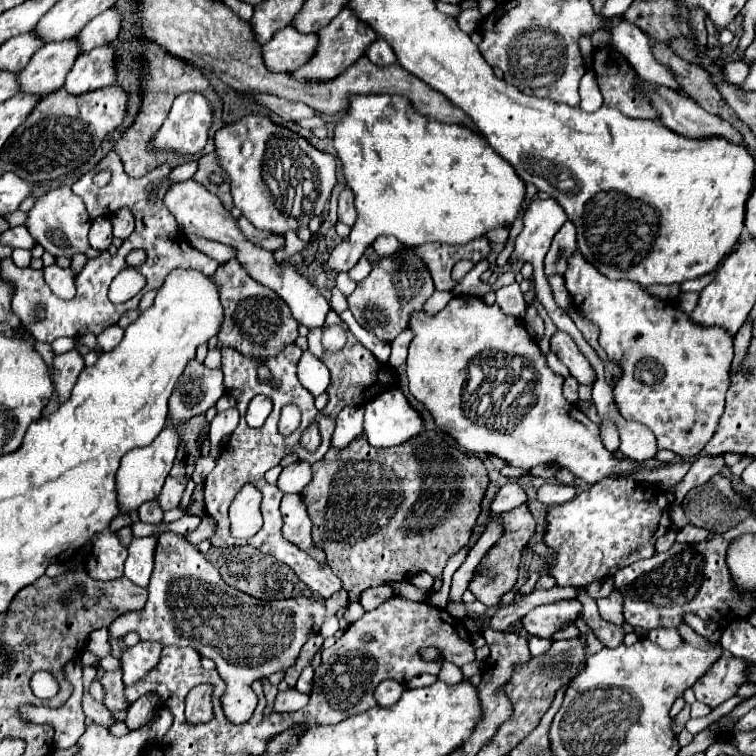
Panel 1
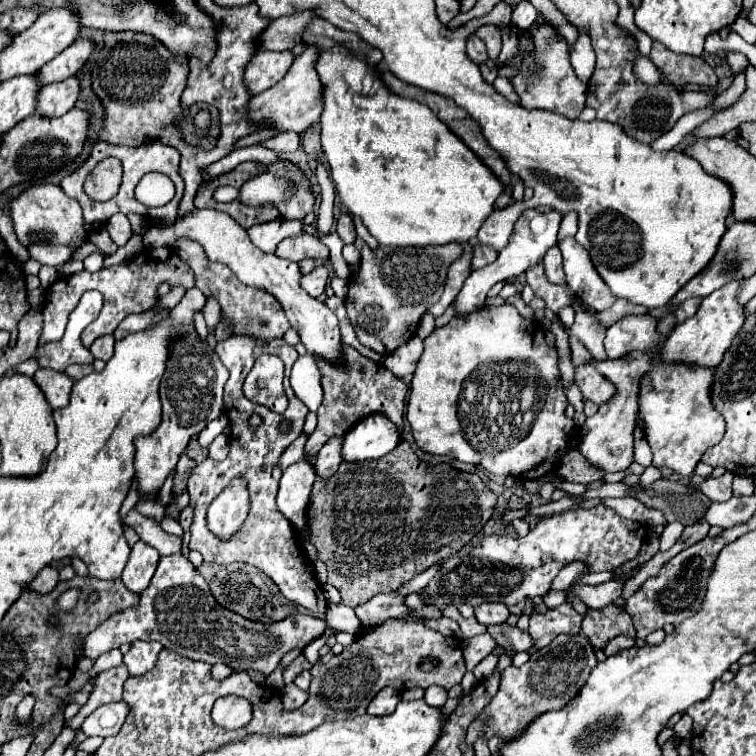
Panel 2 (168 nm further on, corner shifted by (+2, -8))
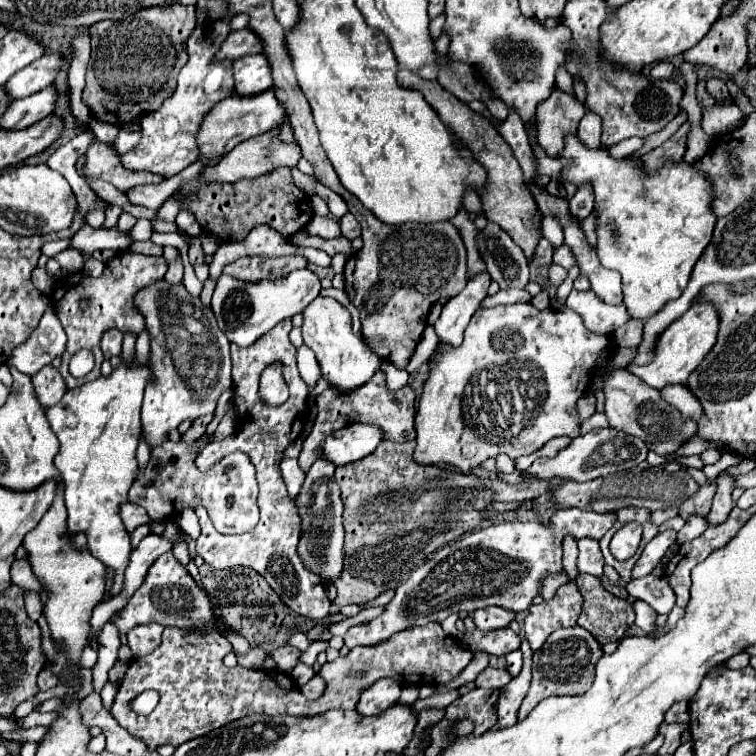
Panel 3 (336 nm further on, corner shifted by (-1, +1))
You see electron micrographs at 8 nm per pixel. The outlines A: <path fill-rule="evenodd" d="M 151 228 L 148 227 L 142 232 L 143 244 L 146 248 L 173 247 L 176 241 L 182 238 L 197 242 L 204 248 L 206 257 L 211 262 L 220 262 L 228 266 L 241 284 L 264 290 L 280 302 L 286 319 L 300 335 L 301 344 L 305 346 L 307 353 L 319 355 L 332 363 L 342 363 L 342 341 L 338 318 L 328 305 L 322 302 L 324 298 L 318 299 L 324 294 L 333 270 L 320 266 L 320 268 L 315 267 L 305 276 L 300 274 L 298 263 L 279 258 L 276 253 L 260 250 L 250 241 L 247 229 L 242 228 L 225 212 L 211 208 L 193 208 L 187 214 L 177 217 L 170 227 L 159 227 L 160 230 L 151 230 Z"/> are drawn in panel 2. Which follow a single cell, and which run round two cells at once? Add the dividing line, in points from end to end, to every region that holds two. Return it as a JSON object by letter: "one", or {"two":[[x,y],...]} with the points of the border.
{"A":{"two":[[303,275],[299,280],[299,284],[310,295],[317,298]]}}

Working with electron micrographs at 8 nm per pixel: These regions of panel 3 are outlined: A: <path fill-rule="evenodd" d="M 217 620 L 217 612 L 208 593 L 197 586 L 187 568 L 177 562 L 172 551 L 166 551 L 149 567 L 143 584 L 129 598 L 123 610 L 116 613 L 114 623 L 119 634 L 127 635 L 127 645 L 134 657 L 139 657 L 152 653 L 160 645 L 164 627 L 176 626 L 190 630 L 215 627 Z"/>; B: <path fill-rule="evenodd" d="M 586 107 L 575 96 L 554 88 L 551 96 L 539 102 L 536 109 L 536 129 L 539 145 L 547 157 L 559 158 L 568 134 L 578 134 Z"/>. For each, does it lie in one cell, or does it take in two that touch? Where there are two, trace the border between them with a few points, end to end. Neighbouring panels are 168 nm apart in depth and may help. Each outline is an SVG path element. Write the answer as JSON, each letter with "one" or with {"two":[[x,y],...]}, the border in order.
{"A":{"two":[[164,626],[158,622],[137,624],[125,633]]},"B":"one"}

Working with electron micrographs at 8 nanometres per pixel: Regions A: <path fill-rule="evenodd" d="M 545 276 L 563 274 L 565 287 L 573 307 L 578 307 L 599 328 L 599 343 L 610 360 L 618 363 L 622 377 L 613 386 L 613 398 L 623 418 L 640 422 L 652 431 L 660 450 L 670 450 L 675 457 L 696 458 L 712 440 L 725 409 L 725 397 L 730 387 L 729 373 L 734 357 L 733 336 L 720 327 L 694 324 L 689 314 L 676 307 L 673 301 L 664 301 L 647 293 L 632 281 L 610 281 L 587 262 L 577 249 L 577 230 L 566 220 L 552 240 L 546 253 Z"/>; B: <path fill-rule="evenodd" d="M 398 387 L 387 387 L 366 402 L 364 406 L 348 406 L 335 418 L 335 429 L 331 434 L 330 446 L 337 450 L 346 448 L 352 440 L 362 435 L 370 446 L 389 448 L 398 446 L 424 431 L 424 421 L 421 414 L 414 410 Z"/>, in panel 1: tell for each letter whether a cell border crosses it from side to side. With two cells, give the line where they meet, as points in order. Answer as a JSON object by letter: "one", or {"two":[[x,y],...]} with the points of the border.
{"A":{"two":[[576,248],[567,260],[567,266],[563,275]]},"B":{"two":[[363,406],[362,420],[361,434]]}}

